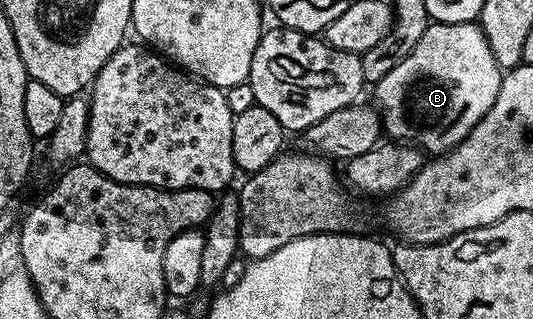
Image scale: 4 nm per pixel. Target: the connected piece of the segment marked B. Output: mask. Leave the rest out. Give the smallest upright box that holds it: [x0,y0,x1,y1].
[374,22,502,157]

